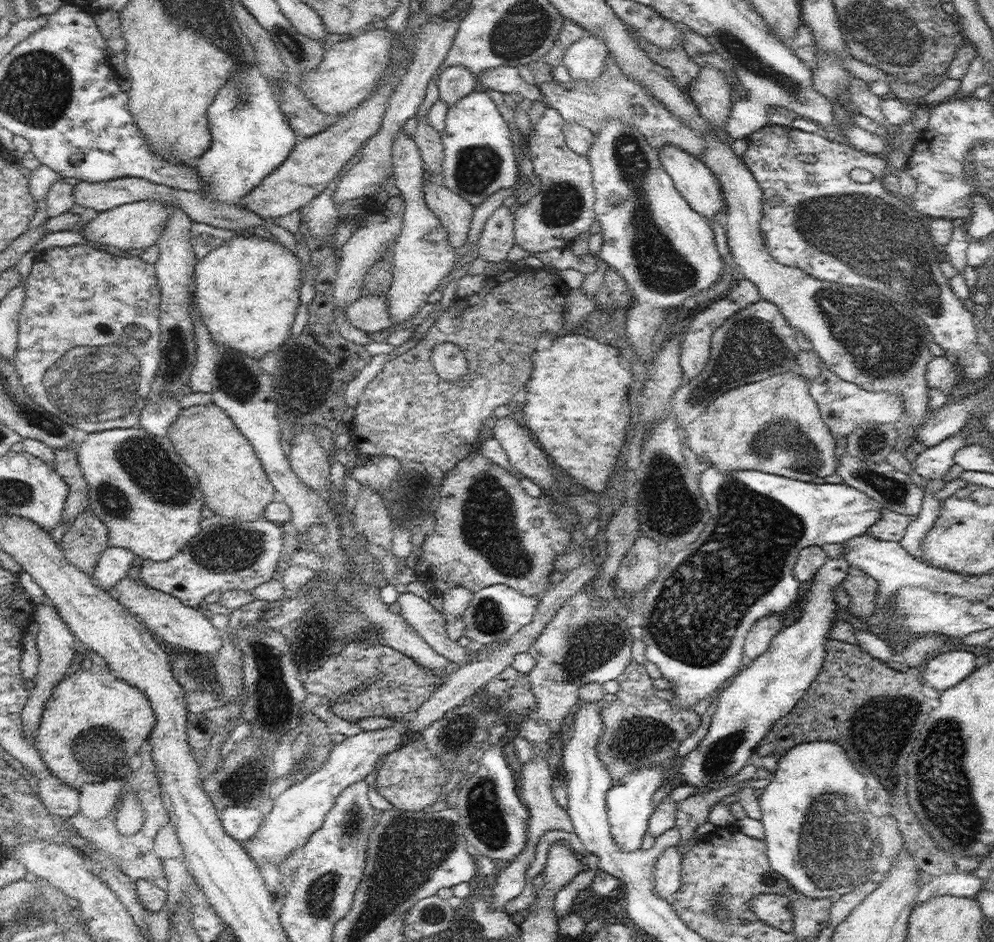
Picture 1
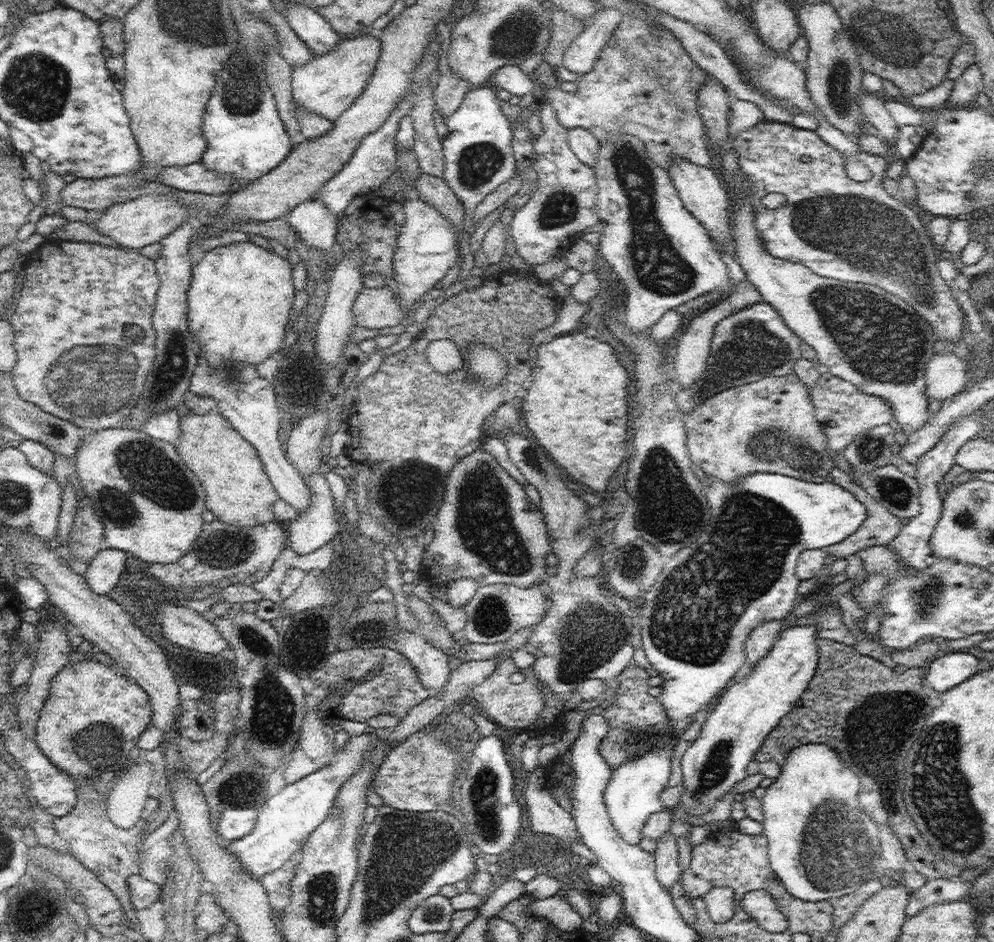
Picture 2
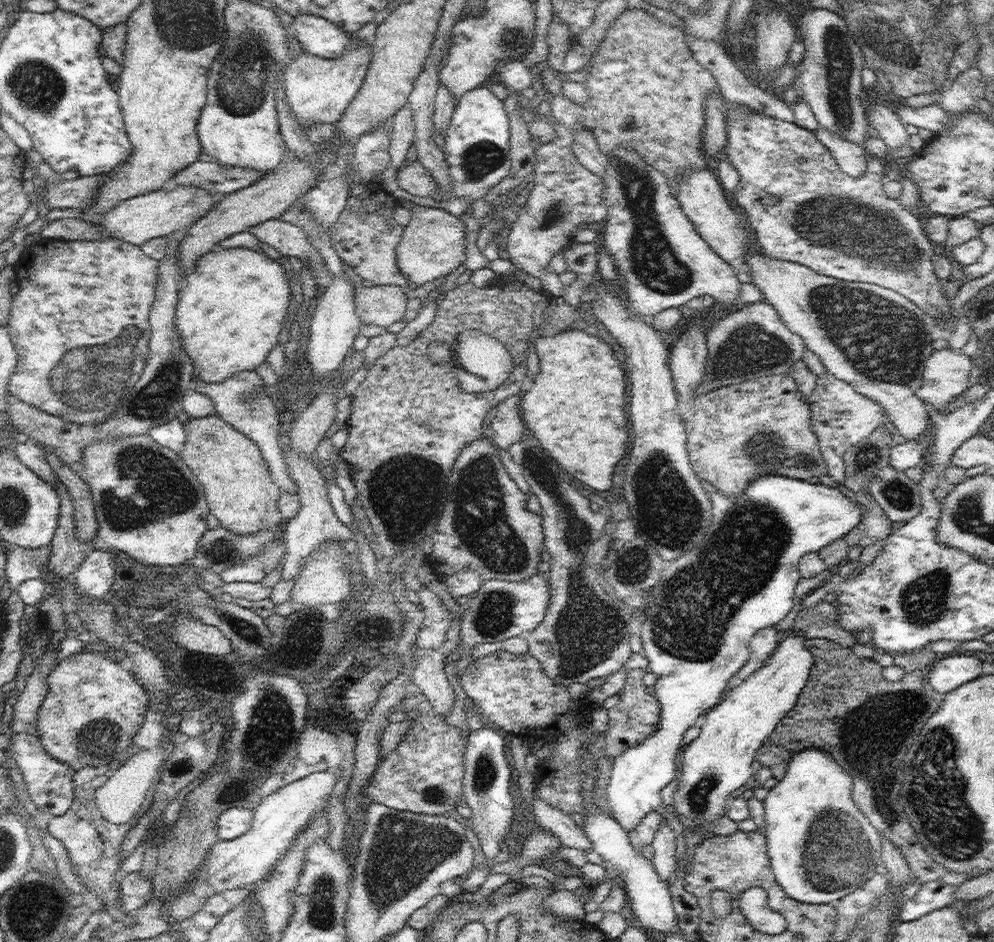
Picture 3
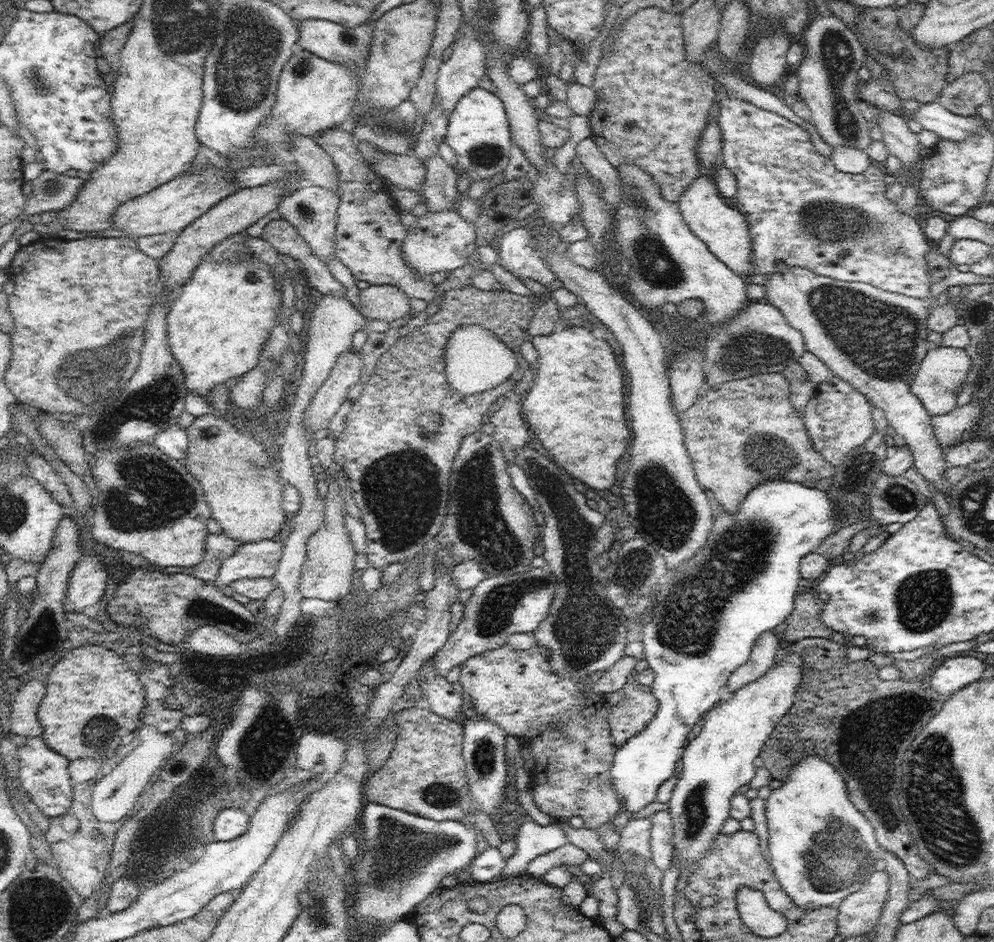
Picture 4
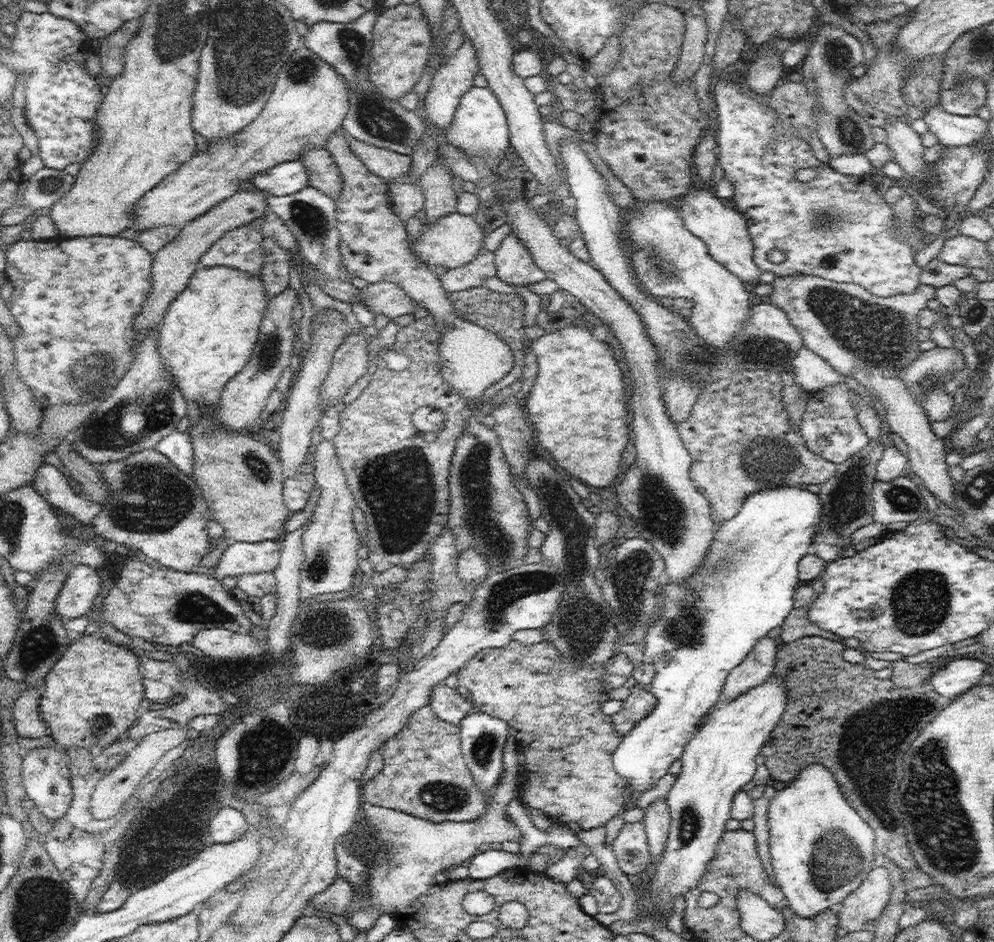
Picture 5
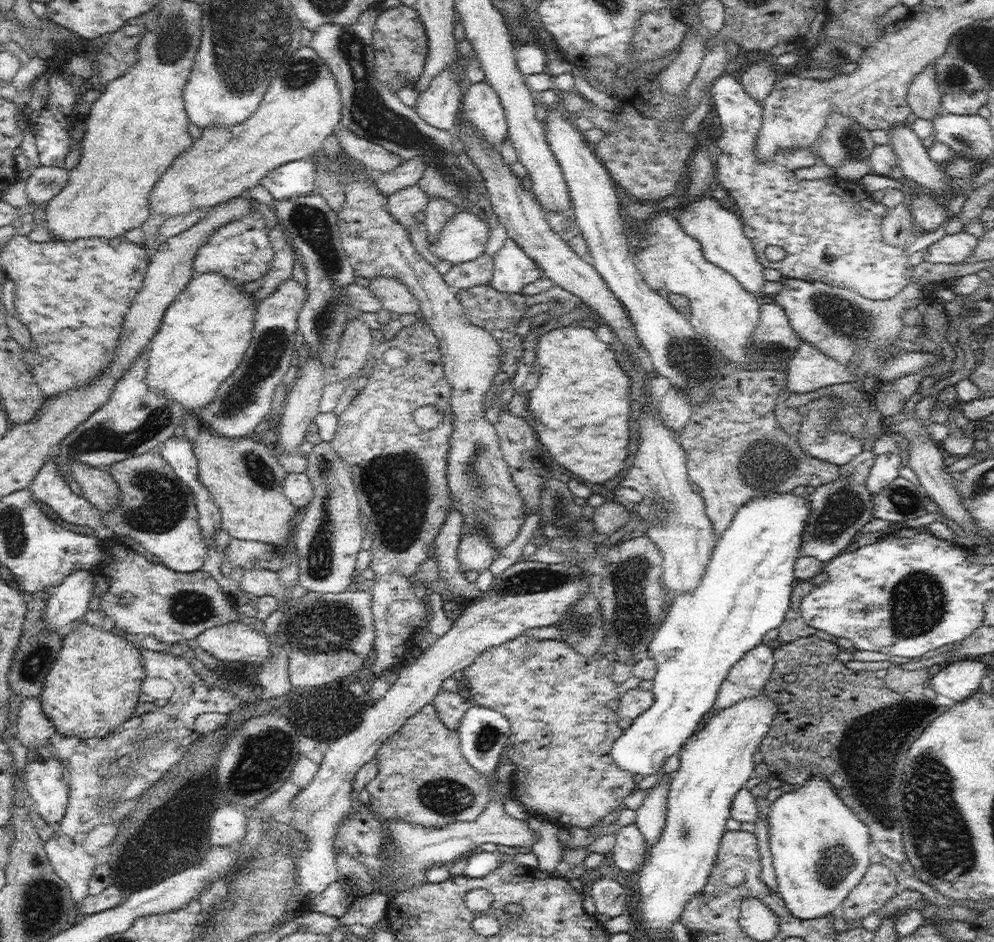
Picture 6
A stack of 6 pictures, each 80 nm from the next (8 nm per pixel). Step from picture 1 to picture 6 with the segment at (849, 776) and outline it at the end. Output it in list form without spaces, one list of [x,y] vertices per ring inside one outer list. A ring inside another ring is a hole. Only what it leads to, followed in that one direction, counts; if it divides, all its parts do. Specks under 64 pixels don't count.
[[[810,777],[804,786],[782,794],[771,803],[767,817],[770,829],[769,849],[773,859],[779,895],[790,912],[802,920],[825,917],[840,910],[848,893],[861,881],[870,867],[873,853],[870,833],[866,826],[832,790],[826,777]]]

